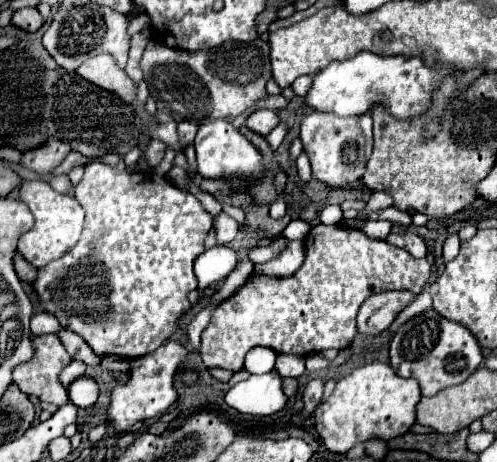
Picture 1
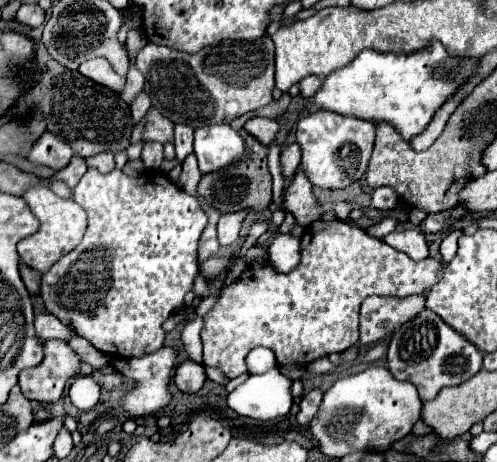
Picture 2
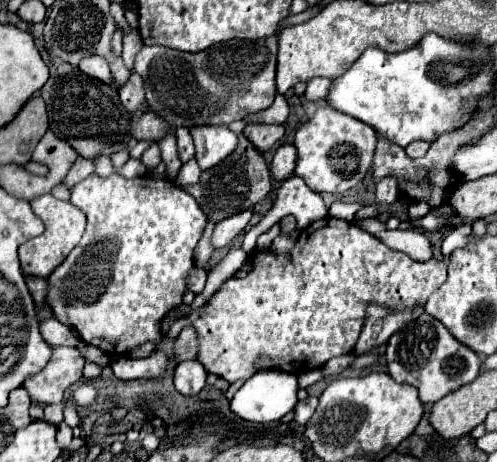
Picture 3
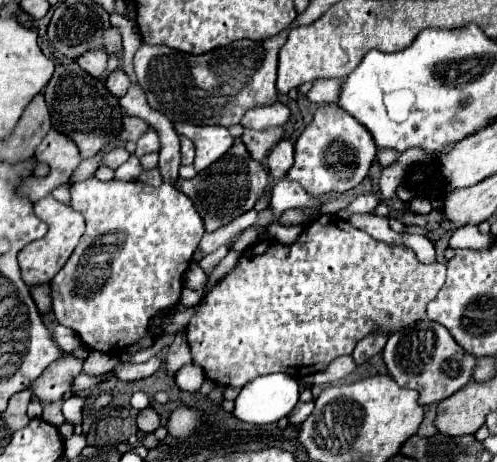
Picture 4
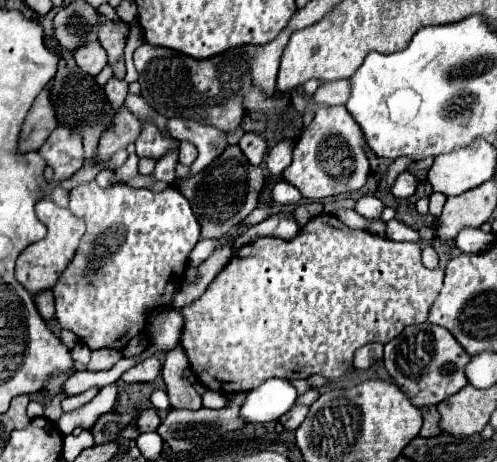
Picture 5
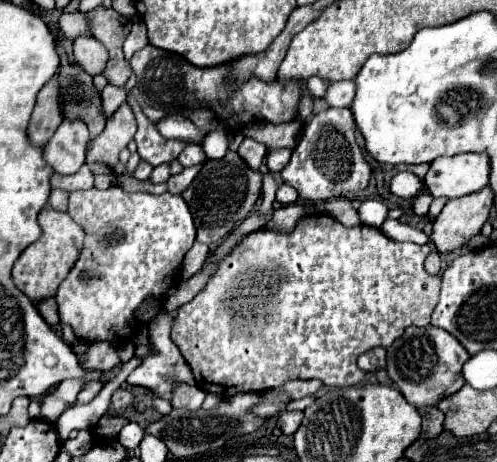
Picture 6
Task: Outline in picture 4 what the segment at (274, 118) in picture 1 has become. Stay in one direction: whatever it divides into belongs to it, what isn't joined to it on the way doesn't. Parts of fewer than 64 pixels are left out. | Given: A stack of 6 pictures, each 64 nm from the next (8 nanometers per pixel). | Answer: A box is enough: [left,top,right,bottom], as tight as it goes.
[242,126,284,160]

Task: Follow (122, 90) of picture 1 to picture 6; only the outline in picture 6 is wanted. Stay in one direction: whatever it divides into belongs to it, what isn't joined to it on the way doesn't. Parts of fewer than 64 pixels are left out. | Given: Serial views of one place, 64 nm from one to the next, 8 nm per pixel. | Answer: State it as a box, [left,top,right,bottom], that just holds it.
[74,36,108,76]

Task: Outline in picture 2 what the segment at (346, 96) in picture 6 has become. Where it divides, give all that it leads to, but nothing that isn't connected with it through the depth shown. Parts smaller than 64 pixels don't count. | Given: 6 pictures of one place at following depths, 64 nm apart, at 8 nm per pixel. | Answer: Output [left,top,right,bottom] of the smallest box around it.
[298,76,320,98]

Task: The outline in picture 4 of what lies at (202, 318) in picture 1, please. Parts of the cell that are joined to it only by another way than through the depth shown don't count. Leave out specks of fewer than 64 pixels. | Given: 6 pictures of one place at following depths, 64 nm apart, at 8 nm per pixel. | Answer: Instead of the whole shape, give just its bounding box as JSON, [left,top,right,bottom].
[166,330,192,374]

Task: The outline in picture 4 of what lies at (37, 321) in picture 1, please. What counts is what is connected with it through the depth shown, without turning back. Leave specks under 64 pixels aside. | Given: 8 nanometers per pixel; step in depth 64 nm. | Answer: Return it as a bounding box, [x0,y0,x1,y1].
[50,324,80,352]

